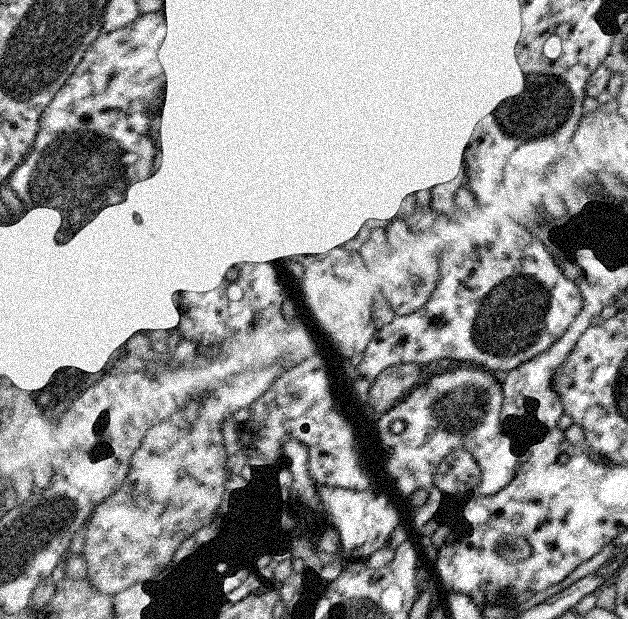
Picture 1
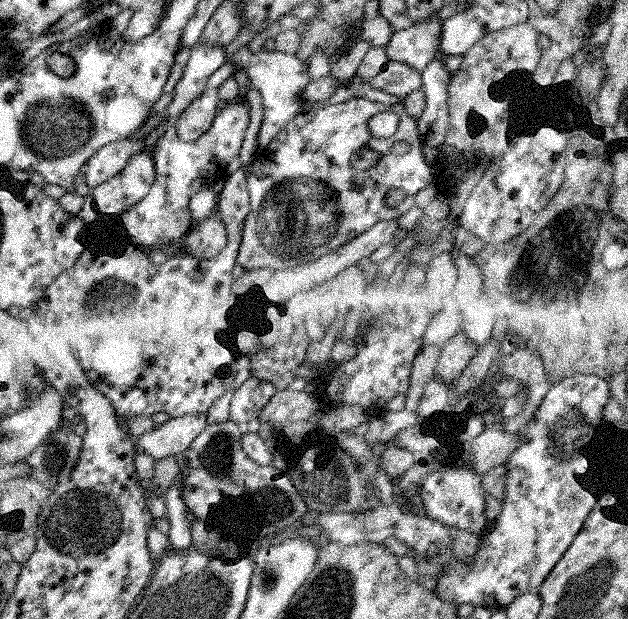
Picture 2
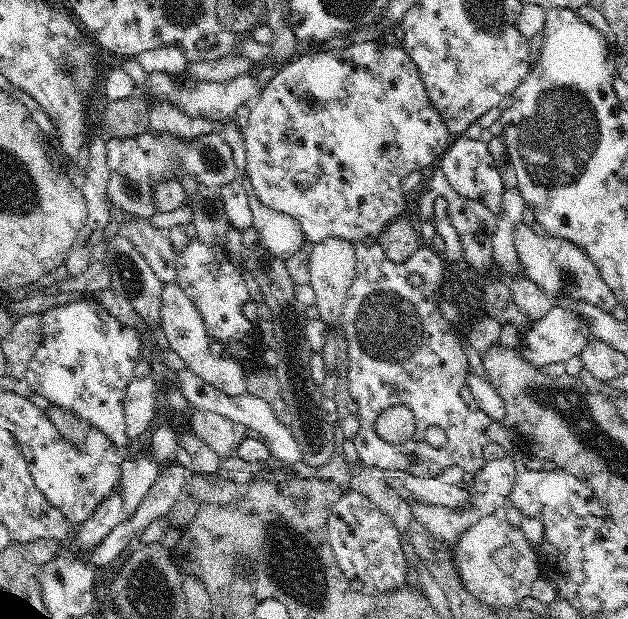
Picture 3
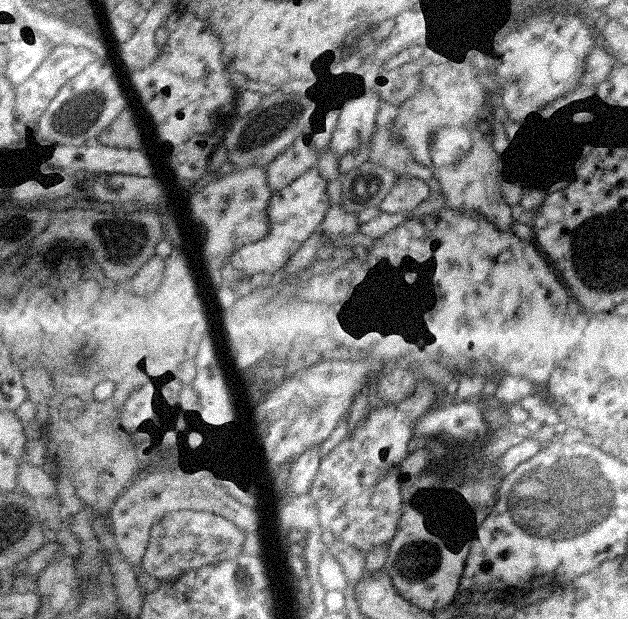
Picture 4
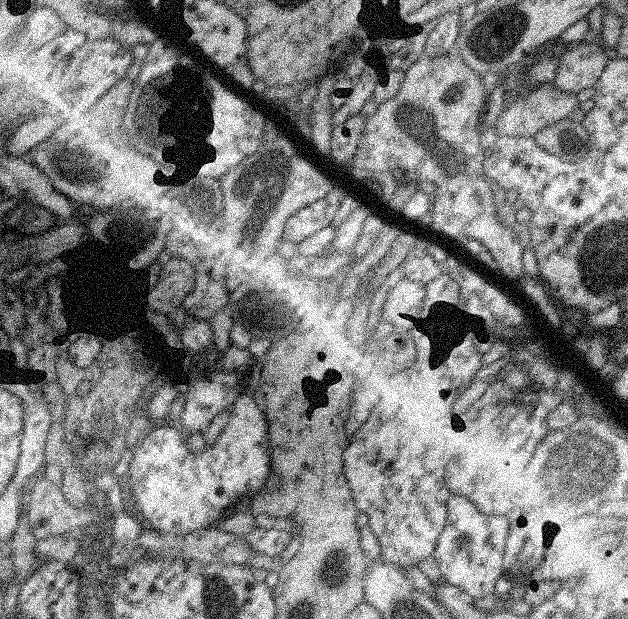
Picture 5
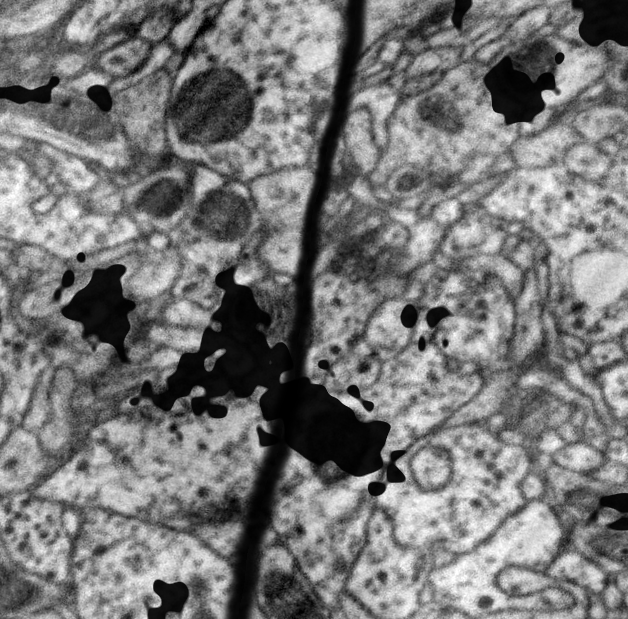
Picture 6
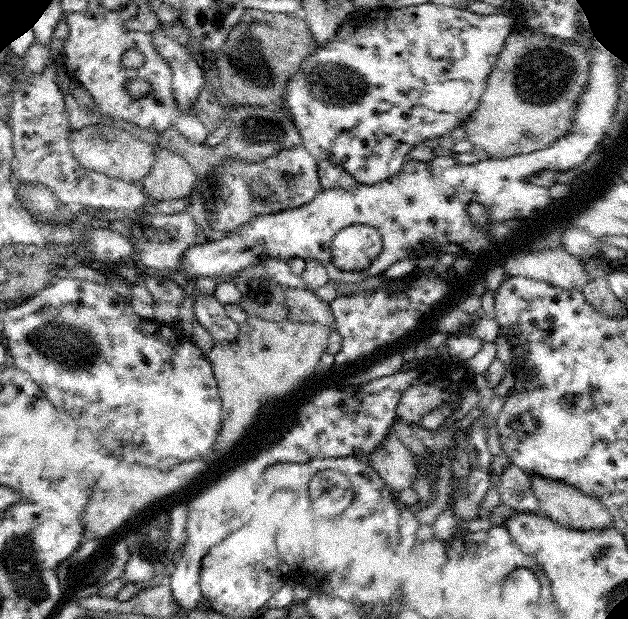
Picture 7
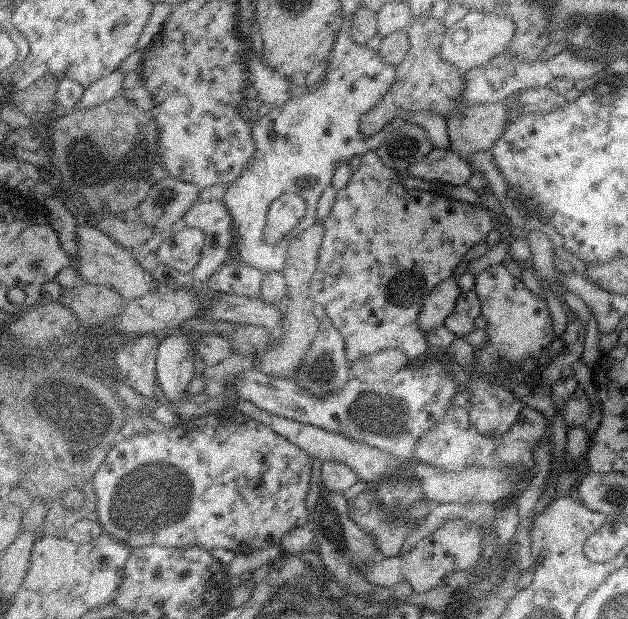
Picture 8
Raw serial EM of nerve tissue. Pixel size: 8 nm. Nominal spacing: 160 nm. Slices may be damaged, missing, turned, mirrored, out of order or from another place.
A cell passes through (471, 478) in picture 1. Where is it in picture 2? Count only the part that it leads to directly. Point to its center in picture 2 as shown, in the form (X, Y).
(104, 202)

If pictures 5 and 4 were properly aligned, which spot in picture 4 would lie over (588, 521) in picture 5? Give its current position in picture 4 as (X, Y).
(580, 543)

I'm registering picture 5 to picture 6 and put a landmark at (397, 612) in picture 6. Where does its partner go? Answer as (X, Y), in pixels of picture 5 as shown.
(488, 584)

